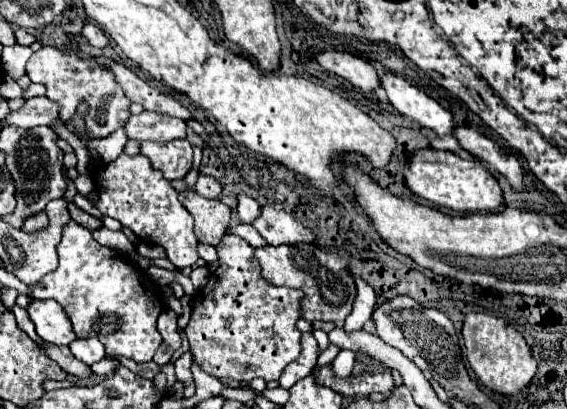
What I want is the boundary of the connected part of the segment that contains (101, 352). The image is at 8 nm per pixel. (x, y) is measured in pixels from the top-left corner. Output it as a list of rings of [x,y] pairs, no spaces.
[[[85,338],[85,340],[75,340],[69,344],[73,356],[85,364],[93,364],[105,358],[105,348],[97,338]]]

